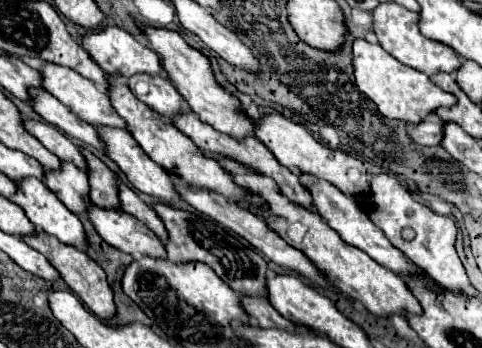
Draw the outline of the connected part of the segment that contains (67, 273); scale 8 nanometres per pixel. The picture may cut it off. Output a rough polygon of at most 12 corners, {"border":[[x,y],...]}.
{"border":[[38,230],[22,240],[42,252],[102,320],[116,314],[106,274],[86,252]]}

